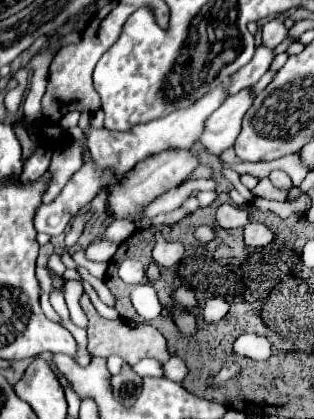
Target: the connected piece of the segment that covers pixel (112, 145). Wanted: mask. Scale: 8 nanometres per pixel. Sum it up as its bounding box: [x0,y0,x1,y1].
[78,85,228,183]

